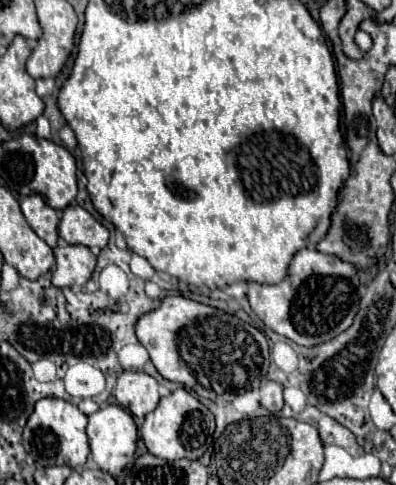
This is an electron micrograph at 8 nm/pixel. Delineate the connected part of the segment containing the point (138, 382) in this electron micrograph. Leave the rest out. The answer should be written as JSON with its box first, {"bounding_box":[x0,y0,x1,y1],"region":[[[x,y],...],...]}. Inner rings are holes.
{"bounding_box":[114,371,158,419],"region":[[[122,371],[114,387],[114,397],[136,419],[142,419],[158,405],[158,381],[144,371]]]}

